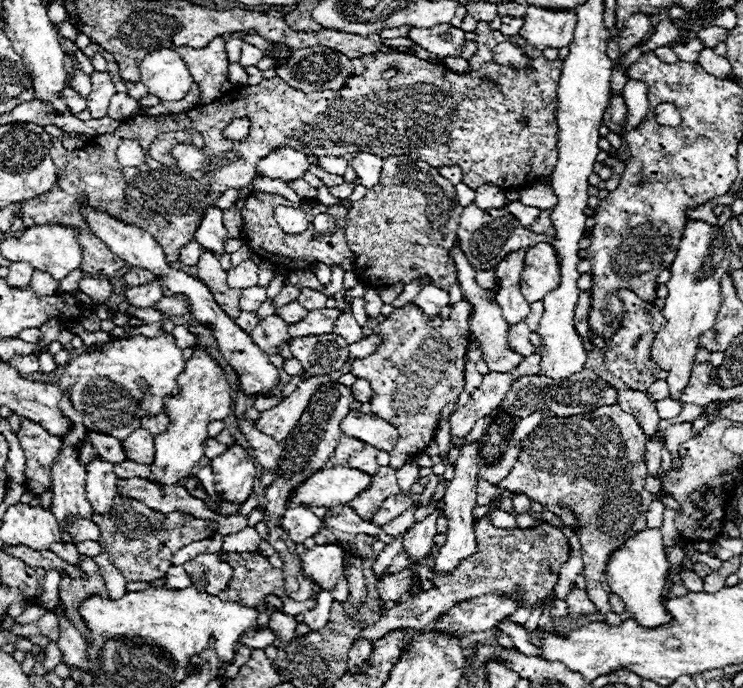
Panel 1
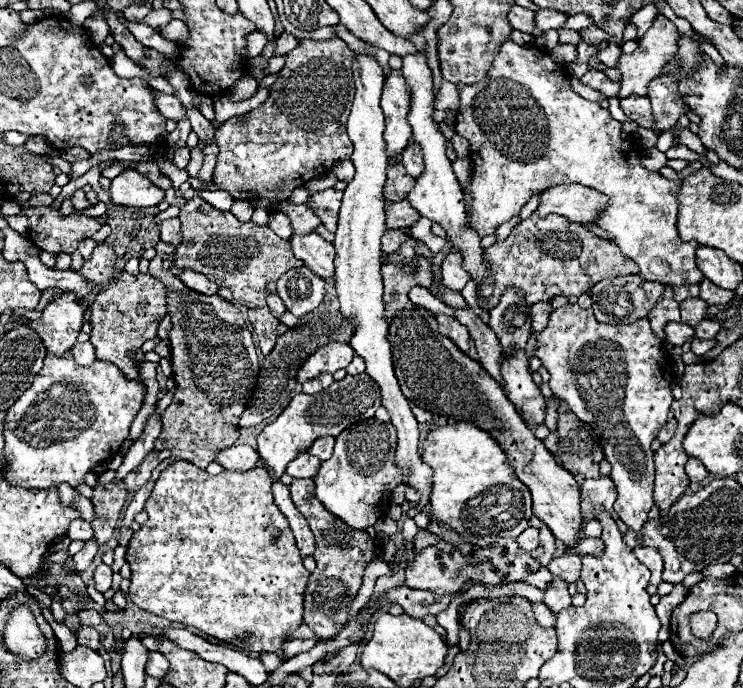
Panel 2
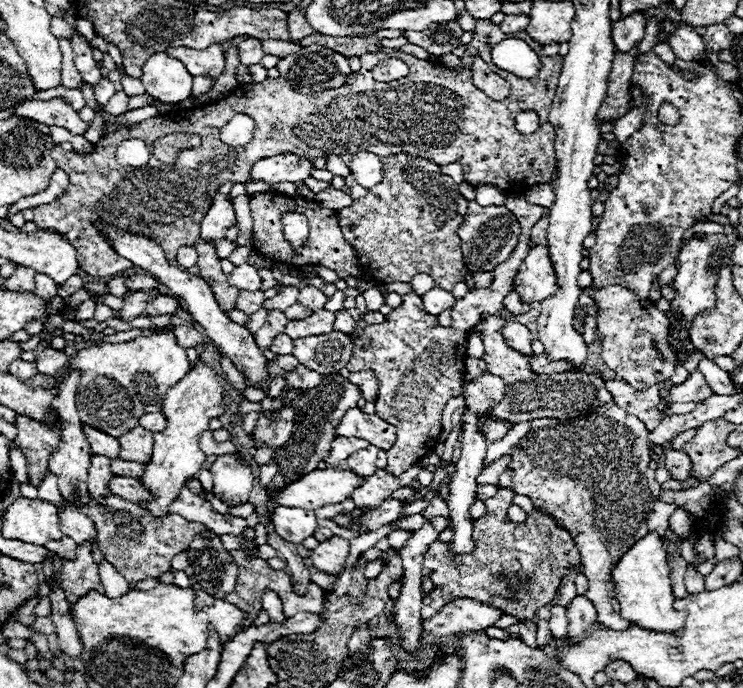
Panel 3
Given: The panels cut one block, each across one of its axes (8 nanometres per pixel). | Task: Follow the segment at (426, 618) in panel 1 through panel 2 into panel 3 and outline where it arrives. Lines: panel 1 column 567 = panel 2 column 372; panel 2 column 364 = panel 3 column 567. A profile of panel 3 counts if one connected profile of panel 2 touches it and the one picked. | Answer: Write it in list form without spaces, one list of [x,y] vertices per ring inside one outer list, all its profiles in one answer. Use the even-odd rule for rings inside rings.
[[[502,488],[502,490],[498,490],[496,496],[492,496],[484,502],[486,514],[480,516],[478,520],[474,520],[474,544],[476,546],[470,556],[450,556],[448,544],[440,542],[440,540],[430,544],[426,556],[423,558],[422,574],[427,575],[433,581],[434,590],[422,598],[420,616],[424,620],[432,618],[442,606],[446,606],[448,602],[458,600],[458,598],[474,598],[480,602],[490,600],[492,604],[502,606],[506,610],[506,614],[514,614],[522,620],[530,620],[538,608],[542,608],[544,604],[548,604],[554,598],[566,570],[580,562],[580,554],[578,554],[578,548],[576,548],[570,532],[558,528],[550,516],[546,516],[538,510],[532,510],[532,512],[528,512],[528,520],[524,524],[508,522],[506,510],[512,504],[514,494],[516,492],[510,488]]]

